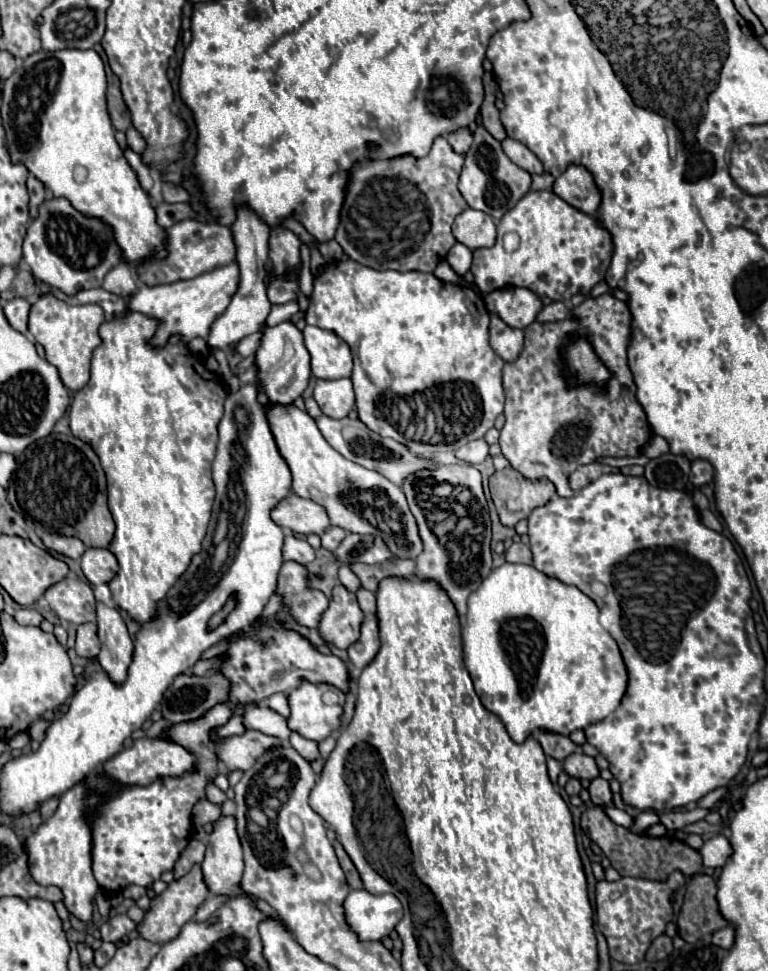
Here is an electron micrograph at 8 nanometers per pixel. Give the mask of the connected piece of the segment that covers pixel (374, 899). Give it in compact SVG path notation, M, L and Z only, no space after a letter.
M353 889L343 901L343 915L359 941L381 941L403 917L403 907L395 895L371 895L365 889Z

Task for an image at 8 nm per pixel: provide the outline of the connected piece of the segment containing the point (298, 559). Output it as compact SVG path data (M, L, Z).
M285 533L283 561L295 561L299 565L307 565L313 559L315 559L315 551L313 551L313 547L305 539L295 537L293 533Z

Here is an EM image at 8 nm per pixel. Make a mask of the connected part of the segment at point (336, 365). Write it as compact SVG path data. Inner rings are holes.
M305 325L303 343L311 355L311 375L317 379L345 379L351 377L353 359L349 347L331 331L315 325Z

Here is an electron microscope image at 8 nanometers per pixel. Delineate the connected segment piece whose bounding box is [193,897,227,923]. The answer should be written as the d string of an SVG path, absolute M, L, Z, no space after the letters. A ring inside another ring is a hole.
M207 897L207 899L199 905L199 909L197 909L197 913L195 913L193 921L197 921L197 923L207 921L207 919L215 913L215 909L217 909L217 907L221 907L221 903L223 903L223 901L227 901L227 897Z

